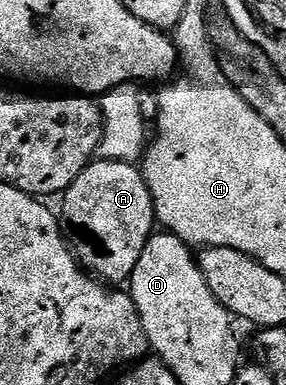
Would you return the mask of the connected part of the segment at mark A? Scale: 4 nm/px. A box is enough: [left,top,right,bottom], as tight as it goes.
[61,158,157,285]

